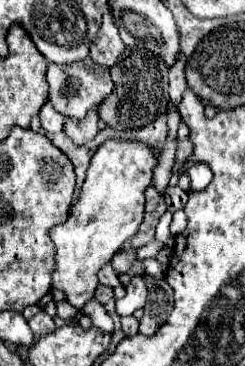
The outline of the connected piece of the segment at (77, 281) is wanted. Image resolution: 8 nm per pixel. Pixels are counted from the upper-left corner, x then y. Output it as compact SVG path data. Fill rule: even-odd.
M106 140L92 156L78 202L68 220L50 230L56 246L52 286L66 294L74 308L82 308L98 288L98 270L110 262L120 246L132 238L144 218L144 190L152 182L156 154L142 142Z

